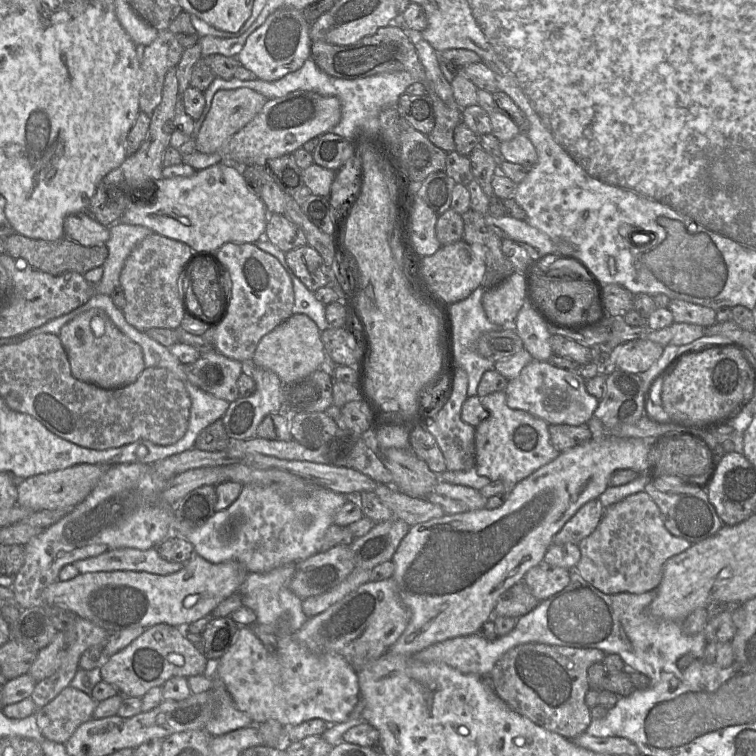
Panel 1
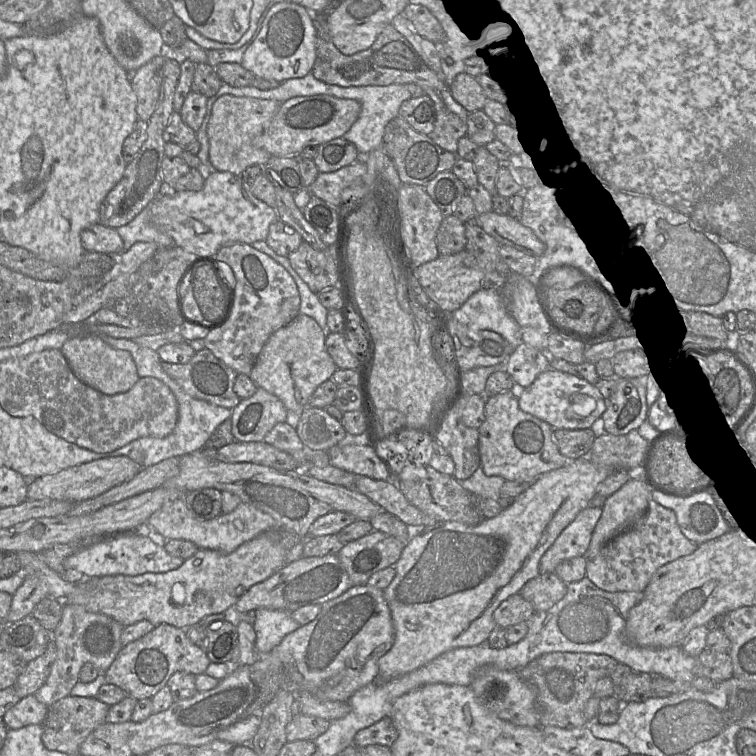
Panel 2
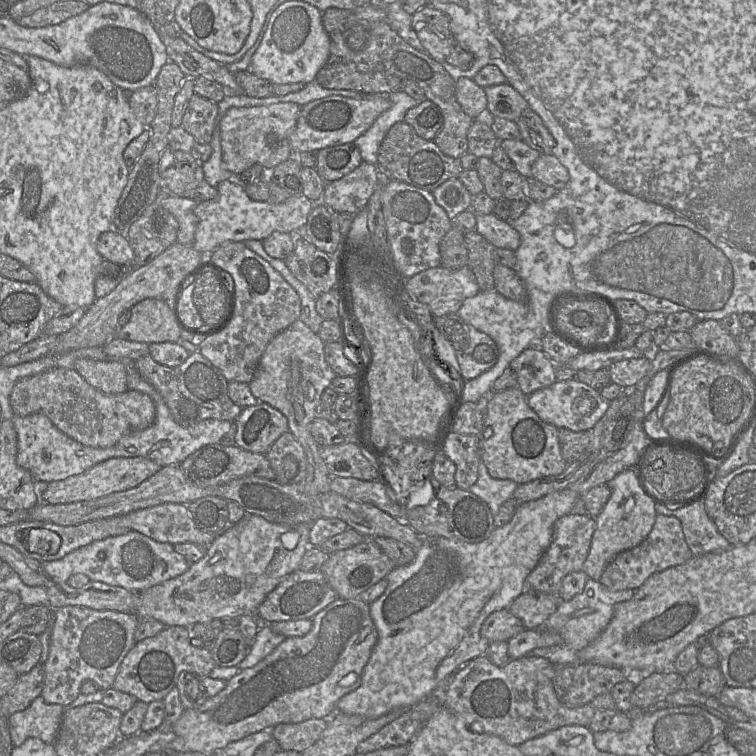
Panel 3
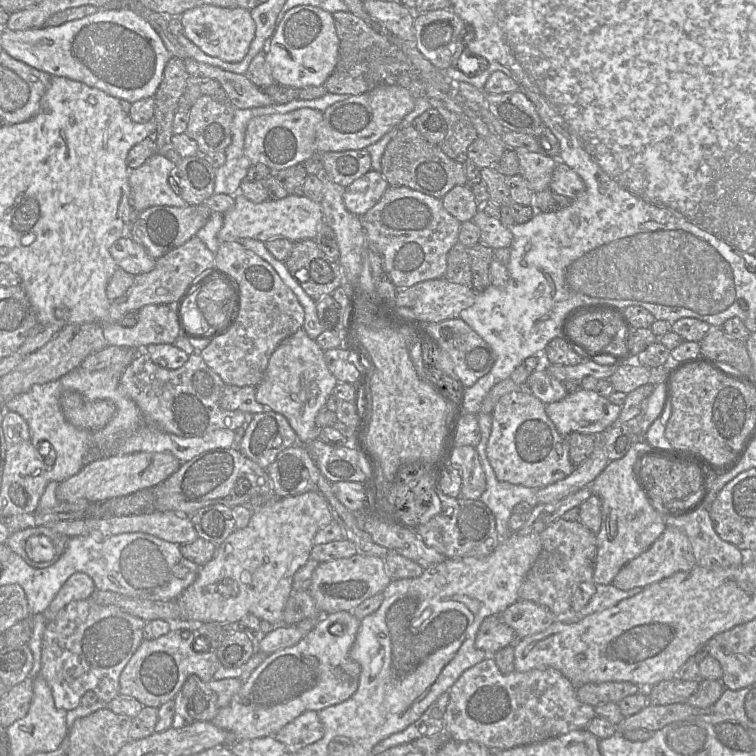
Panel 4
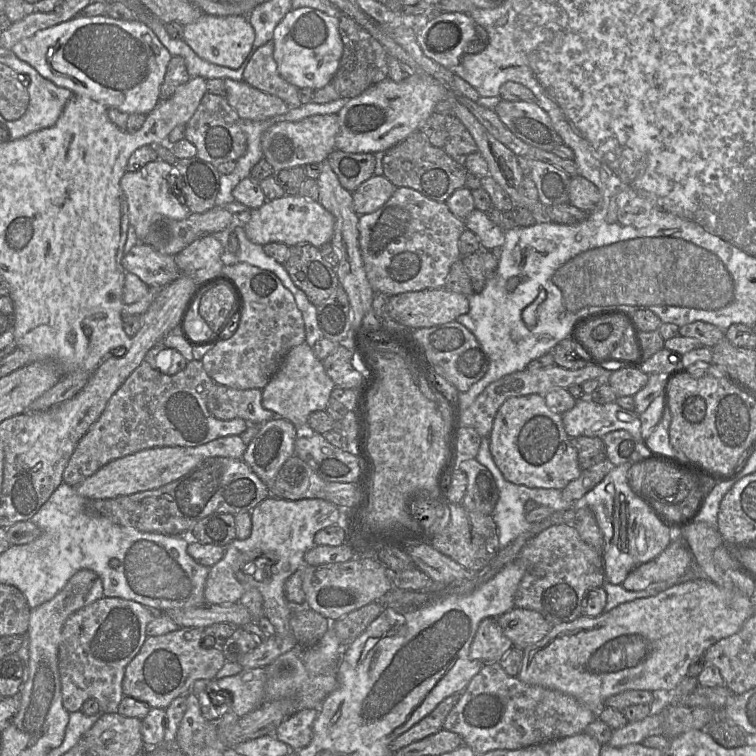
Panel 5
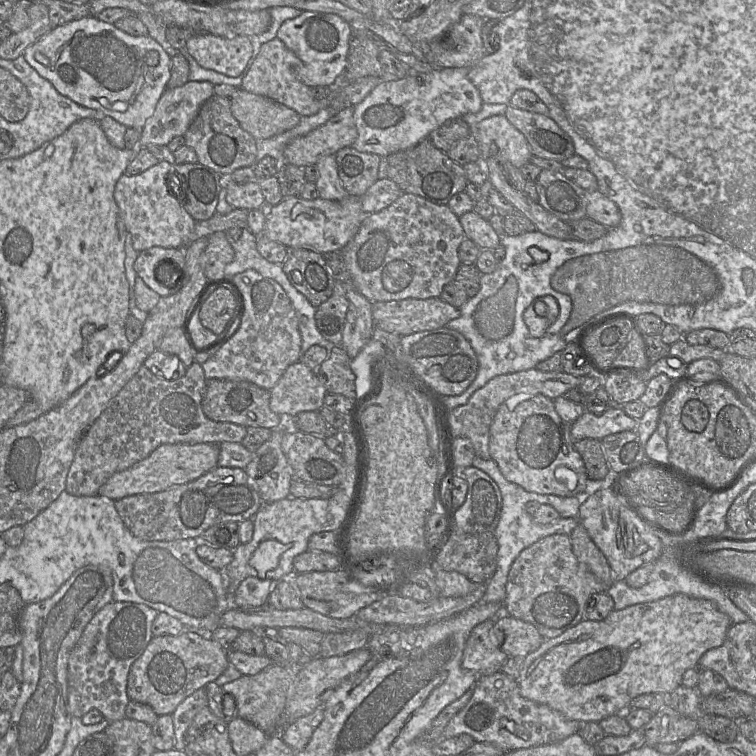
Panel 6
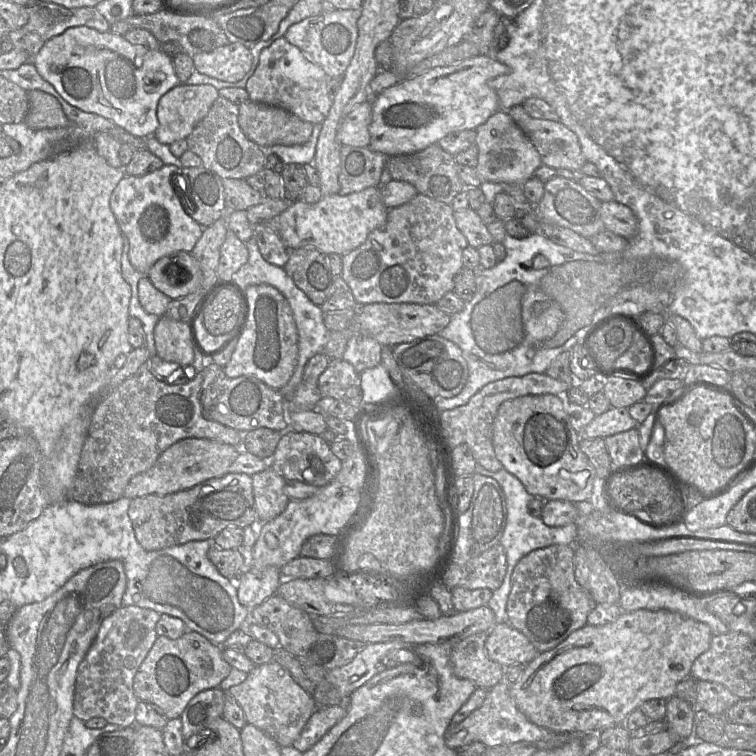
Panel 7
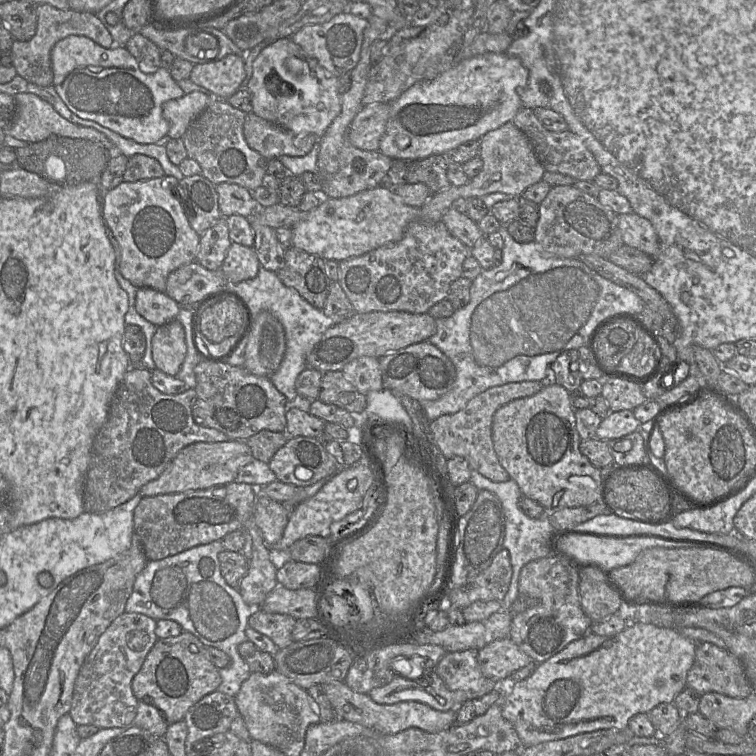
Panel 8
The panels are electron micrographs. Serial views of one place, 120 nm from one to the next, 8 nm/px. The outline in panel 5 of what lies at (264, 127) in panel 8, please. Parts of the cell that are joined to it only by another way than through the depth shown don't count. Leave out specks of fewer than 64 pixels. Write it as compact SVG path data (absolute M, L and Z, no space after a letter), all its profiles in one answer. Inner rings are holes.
M224 78L226 99L243 120L262 121L285 114L290 106L281 98L260 91L245 81Z

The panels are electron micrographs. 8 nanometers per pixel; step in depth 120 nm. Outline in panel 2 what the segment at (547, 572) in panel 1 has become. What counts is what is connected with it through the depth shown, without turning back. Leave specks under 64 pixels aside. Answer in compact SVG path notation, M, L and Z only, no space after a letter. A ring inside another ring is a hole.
M555 572L539 574L526 582L519 593L532 604L535 612L546 611L565 596L567 584Z

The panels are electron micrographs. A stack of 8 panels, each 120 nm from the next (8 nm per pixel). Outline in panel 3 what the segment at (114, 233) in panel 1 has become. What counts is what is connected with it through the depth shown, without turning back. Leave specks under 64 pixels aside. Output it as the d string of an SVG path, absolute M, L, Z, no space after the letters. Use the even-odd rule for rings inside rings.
M161 192L154 203L159 203L176 218L179 225L177 243L192 246L198 225L198 217L195 214L198 202L191 198Z

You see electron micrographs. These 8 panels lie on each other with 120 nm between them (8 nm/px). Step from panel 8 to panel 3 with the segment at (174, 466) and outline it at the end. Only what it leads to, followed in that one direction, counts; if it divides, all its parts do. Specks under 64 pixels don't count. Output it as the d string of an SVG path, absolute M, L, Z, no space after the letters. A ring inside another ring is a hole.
M116 457L105 460L64 480L48 483L42 498L49 504L69 504L79 501L90 501L113 493L134 488L154 475L162 468L157 462L144 457Z

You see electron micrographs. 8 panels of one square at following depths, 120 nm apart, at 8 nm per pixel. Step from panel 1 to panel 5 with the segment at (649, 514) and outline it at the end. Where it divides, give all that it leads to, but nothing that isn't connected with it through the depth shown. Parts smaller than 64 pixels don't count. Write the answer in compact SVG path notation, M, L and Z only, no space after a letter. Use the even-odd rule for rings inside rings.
M675 537L655 559L632 570L622 583L628 591L640 591L650 584L682 578L690 573L693 554L681 537Z

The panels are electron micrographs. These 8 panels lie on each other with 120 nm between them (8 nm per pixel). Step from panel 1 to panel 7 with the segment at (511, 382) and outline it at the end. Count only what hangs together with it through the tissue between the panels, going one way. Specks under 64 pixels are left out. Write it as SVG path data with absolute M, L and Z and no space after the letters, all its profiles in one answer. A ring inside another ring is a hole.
M613 408L596 415L585 426L581 438L606 438L608 436L636 428L639 423L629 414L628 408Z

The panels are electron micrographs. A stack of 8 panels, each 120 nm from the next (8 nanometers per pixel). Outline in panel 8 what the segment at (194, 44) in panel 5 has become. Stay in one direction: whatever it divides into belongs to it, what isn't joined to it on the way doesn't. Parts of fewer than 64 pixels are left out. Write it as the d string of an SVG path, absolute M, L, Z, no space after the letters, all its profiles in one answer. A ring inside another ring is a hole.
M229 54L220 60L194 64L190 79L220 99L227 99L240 89L245 76L243 56Z

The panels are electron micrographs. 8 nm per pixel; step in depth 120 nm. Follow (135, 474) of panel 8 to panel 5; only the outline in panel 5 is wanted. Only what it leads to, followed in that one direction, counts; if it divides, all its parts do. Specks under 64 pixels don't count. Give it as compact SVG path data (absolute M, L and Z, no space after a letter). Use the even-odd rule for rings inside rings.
M144 360L112 395L99 419L78 442L65 467L63 482L75 488L110 461L144 449L162 446L196 447L220 437L240 436L247 429L245 420L241 418L220 420L212 416L208 411L206 405L207 396L215 384L204 370L201 361L191 360L187 362L186 367L180 372L167 375L153 369Z

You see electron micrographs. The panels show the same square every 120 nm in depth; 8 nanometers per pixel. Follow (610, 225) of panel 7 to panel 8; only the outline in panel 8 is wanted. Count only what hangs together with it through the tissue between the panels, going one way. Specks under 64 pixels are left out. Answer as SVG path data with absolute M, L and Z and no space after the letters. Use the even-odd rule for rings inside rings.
M635 212L618 214L618 226L624 244L639 249L652 258L658 255L659 238L649 220Z

